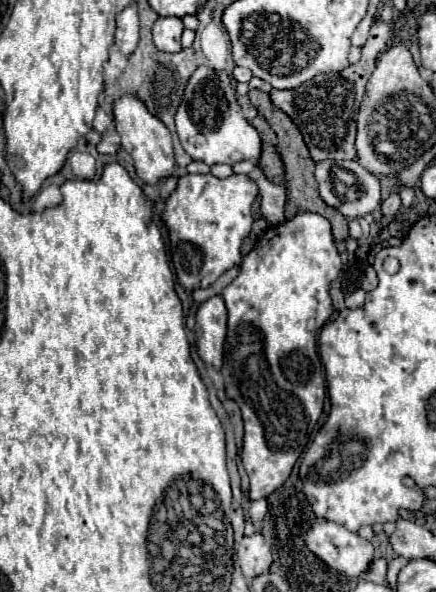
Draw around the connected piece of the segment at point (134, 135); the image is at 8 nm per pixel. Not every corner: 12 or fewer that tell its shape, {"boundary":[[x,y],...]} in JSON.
{"boundary":[[126,95],[114,103],[120,147],[150,185],[172,177],[166,125]]}

